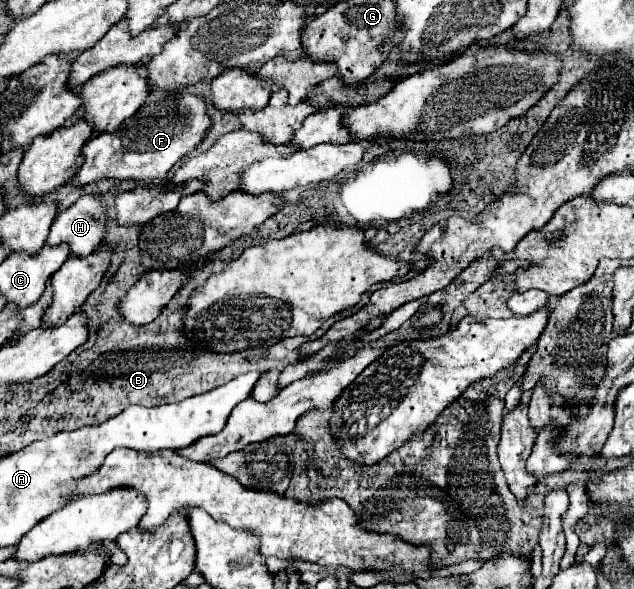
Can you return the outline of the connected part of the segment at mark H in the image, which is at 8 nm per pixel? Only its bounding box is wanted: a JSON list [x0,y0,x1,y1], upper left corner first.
[46,195,106,257]

